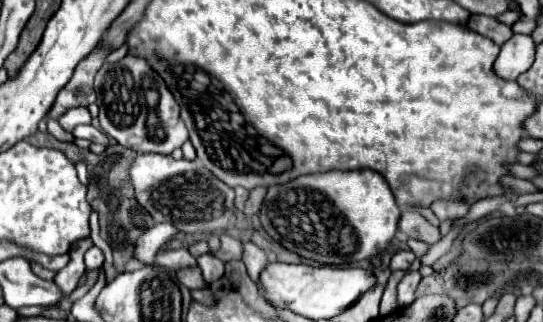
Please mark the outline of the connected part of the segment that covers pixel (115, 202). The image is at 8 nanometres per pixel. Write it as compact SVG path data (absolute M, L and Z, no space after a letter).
M36 132L34 136L26 138L26 142L34 146L44 146L44 148L56 148L62 150L74 164L84 162L88 166L90 174L90 186L88 186L88 202L100 216L100 236L110 244L114 250L124 250L128 246L134 246L136 240L154 224L152 216L140 208L140 204L134 198L134 188L128 180L128 164L134 160L136 152L130 148L124 148L120 144L108 146L102 154L94 154L88 148L80 148L70 142L60 142L48 132Z

